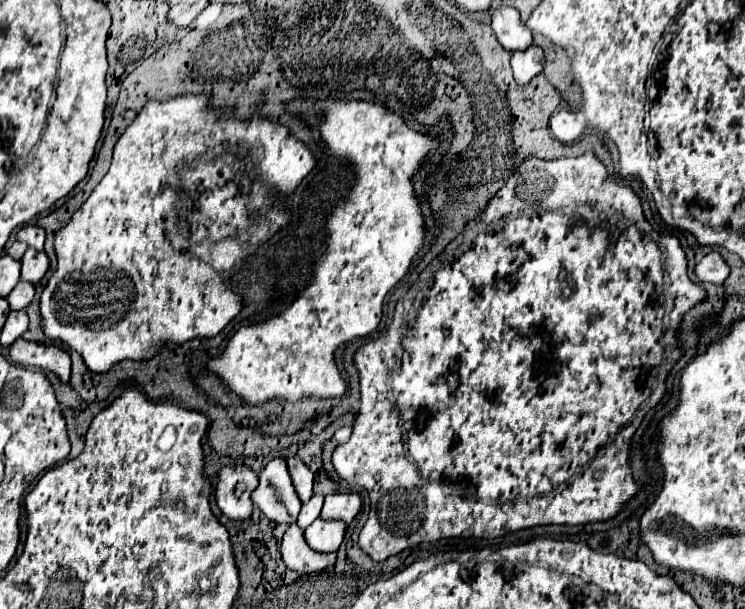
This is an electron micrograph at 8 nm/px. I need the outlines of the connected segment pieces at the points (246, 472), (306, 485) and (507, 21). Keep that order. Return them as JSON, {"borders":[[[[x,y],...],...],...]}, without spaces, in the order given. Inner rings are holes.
{"borders":[[[[223,467],[217,473],[215,503],[227,517],[247,519],[253,511],[253,487],[257,487],[257,475],[251,467]]],[[[295,457],[287,459],[287,467],[289,467],[289,475],[293,479],[293,485],[297,489],[299,499],[303,503],[309,501],[309,497],[313,495],[313,473],[311,473],[311,469],[303,461],[299,461]]],[[[497,7],[491,15],[491,29],[507,51],[519,51],[521,47],[533,43],[531,31],[521,23],[519,13],[513,7]]]]}

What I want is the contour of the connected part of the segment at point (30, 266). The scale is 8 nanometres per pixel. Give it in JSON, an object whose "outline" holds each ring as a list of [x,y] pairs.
{"outline":[[[29,247],[25,251],[25,255],[21,257],[21,279],[29,281],[33,285],[43,279],[47,269],[49,269],[49,259],[47,259],[45,251],[35,251],[33,247]]]}

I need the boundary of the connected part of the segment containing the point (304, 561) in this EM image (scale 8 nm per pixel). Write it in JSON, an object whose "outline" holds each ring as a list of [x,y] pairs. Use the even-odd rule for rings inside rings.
{"outline":[[[293,523],[283,537],[281,543],[281,555],[283,561],[289,569],[299,571],[299,573],[313,573],[313,571],[323,571],[327,567],[331,567],[337,559],[337,553],[319,553],[313,551],[305,537],[303,537],[303,529],[297,527],[297,523]]]}

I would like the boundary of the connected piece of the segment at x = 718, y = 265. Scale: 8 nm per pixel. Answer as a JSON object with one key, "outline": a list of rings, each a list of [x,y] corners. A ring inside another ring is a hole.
{"outline":[[[711,251],[695,265],[695,275],[699,281],[721,285],[729,277],[729,265],[717,251]]]}

